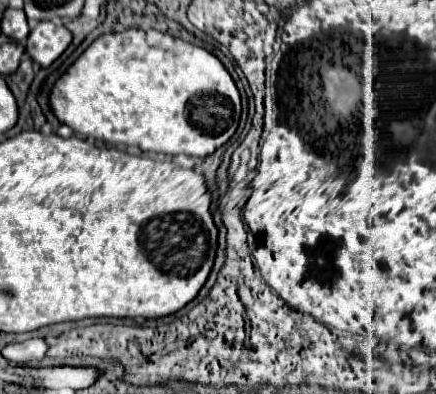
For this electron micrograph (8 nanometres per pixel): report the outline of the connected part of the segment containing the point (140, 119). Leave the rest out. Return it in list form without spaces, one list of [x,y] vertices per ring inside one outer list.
[[[125,30],[123,34],[101,34],[53,84],[51,94],[49,94],[49,106],[51,106],[53,114],[57,116],[57,120],[61,124],[67,124],[75,134],[91,136],[95,140],[103,140],[103,142],[111,142],[111,144],[121,142],[121,144],[137,146],[143,152],[161,152],[161,154],[171,154],[171,156],[175,156],[175,154],[187,154],[187,156],[213,154],[217,148],[221,148],[235,134],[235,130],[239,126],[239,116],[241,116],[239,92],[235,88],[233,78],[229,76],[225,66],[219,62],[219,58],[215,58],[205,48],[199,48],[195,44],[183,42],[181,38],[173,38],[171,34],[163,34],[157,30]]]

